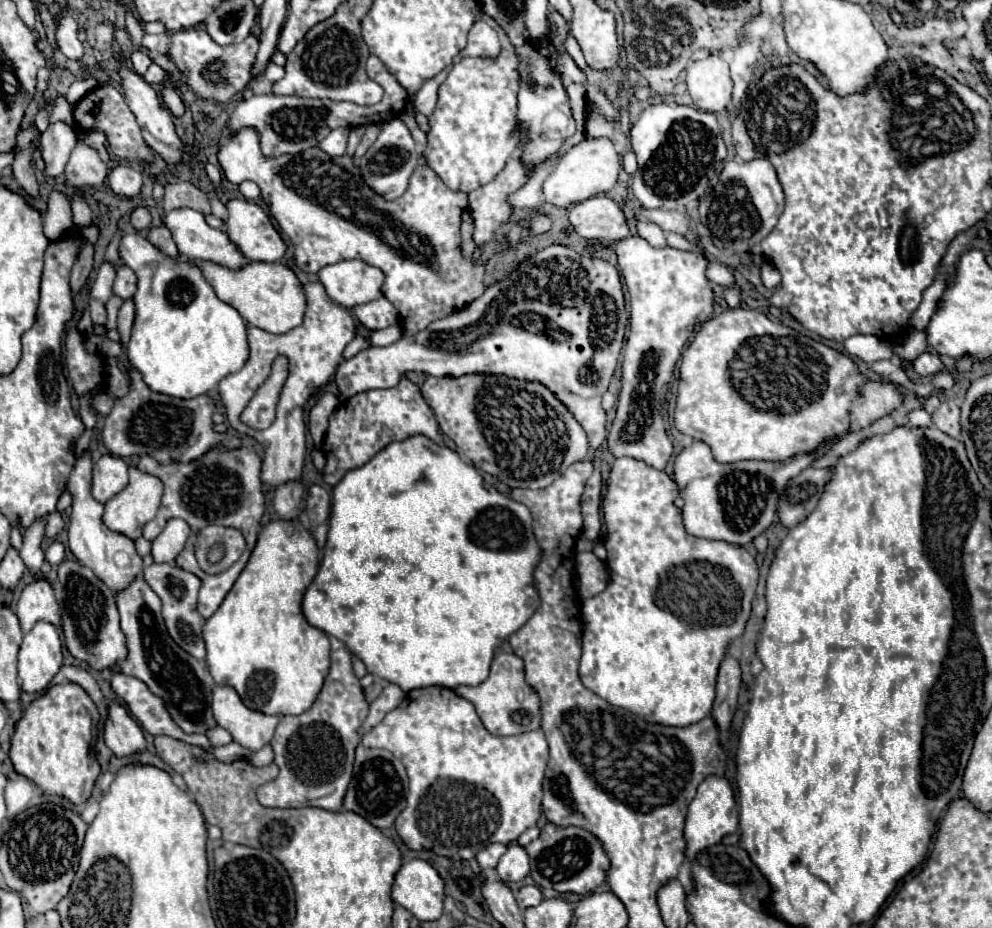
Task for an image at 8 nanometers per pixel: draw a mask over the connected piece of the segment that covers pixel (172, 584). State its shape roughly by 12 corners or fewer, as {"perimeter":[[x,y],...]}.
{"perimeter":[[171,564],[143,578],[163,602],[169,636],[205,658],[205,620],[197,612],[201,580]]}

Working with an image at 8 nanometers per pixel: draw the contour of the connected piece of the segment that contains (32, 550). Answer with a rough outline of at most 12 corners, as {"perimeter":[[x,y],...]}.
{"perimeter":[[37,520],[23,534],[21,560],[37,576],[45,552],[45,522]]}

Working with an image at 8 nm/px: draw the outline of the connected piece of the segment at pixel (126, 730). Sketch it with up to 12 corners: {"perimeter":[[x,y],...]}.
{"perimeter":[[115,702],[103,736],[119,758],[147,750],[143,730]]}

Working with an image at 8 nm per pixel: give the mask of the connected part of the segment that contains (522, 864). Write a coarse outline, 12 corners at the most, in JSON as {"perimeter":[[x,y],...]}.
{"perimeter":[[509,844],[495,870],[503,882],[529,874],[529,856]]}

